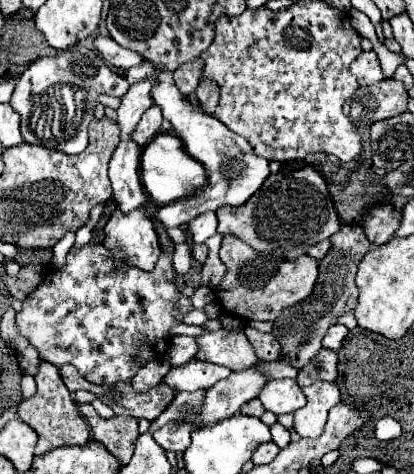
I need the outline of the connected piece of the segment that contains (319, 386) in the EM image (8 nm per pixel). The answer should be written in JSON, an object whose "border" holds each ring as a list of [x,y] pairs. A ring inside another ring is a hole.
{"border":[[[323,380],[307,386],[303,392],[307,396],[307,404],[301,410],[293,412],[293,428],[301,438],[317,438],[325,428],[329,410],[341,402],[341,394],[335,384]]]}

